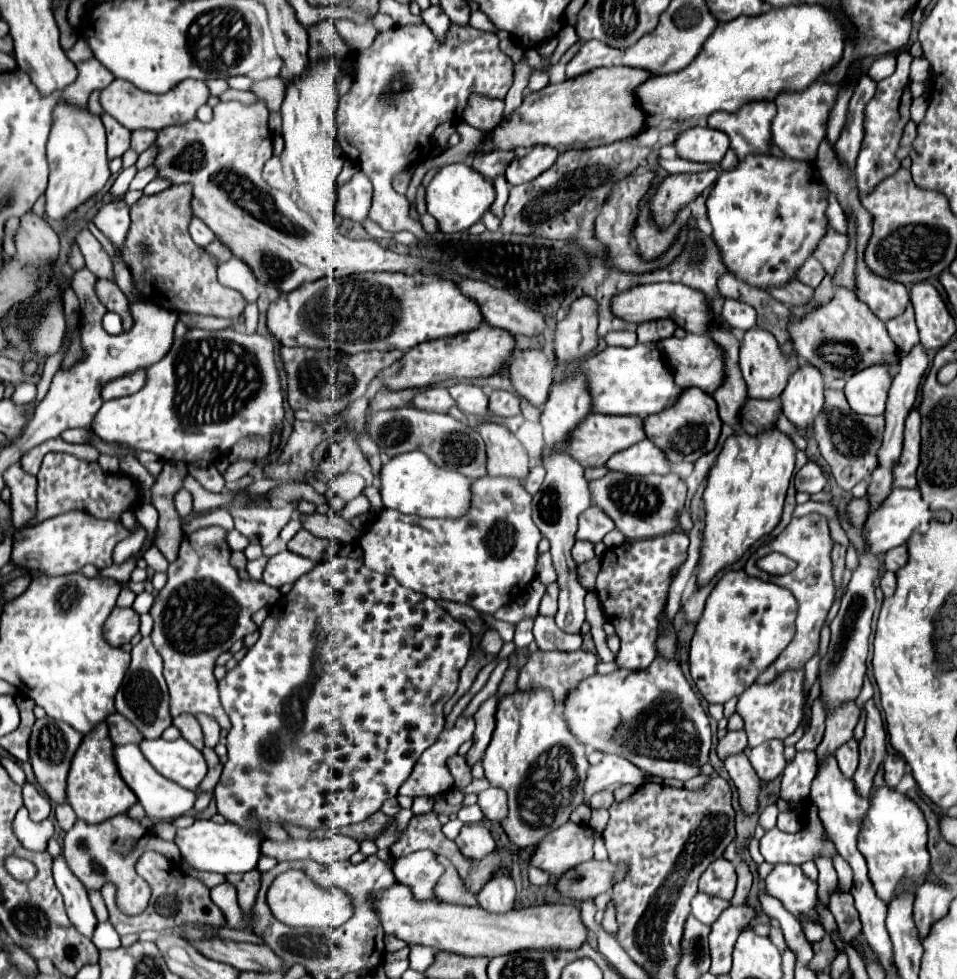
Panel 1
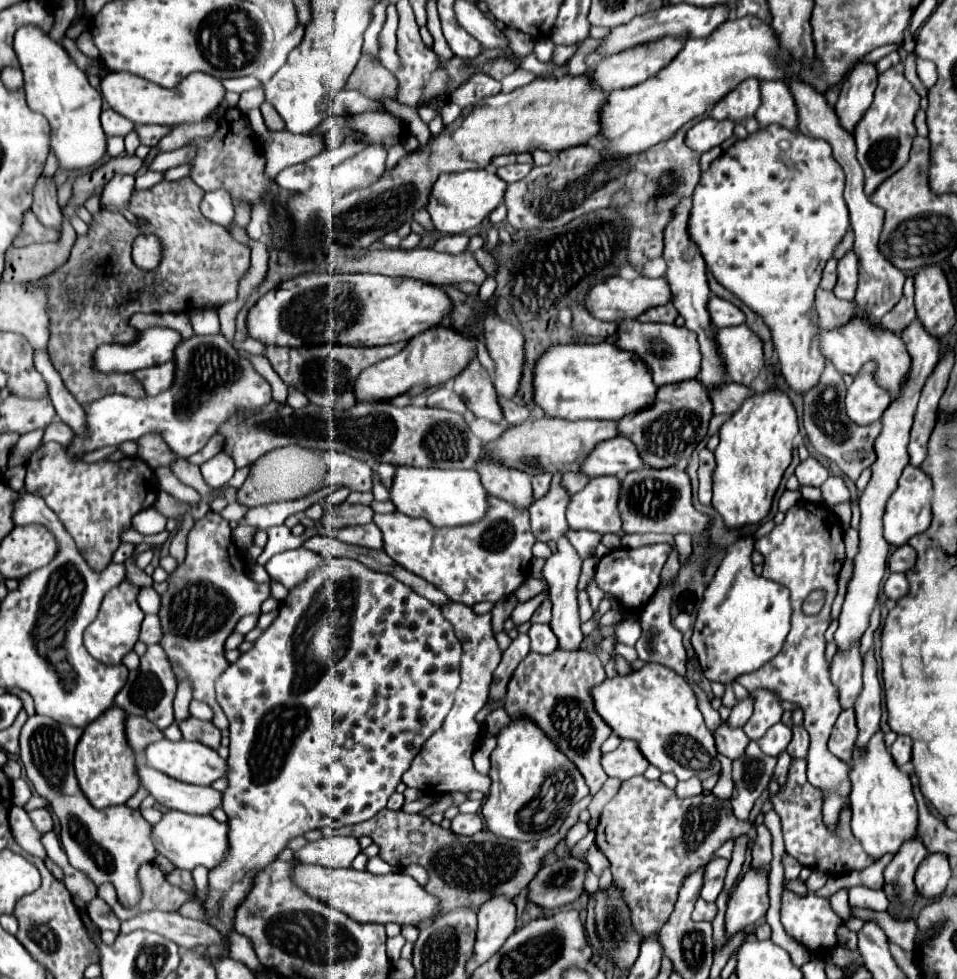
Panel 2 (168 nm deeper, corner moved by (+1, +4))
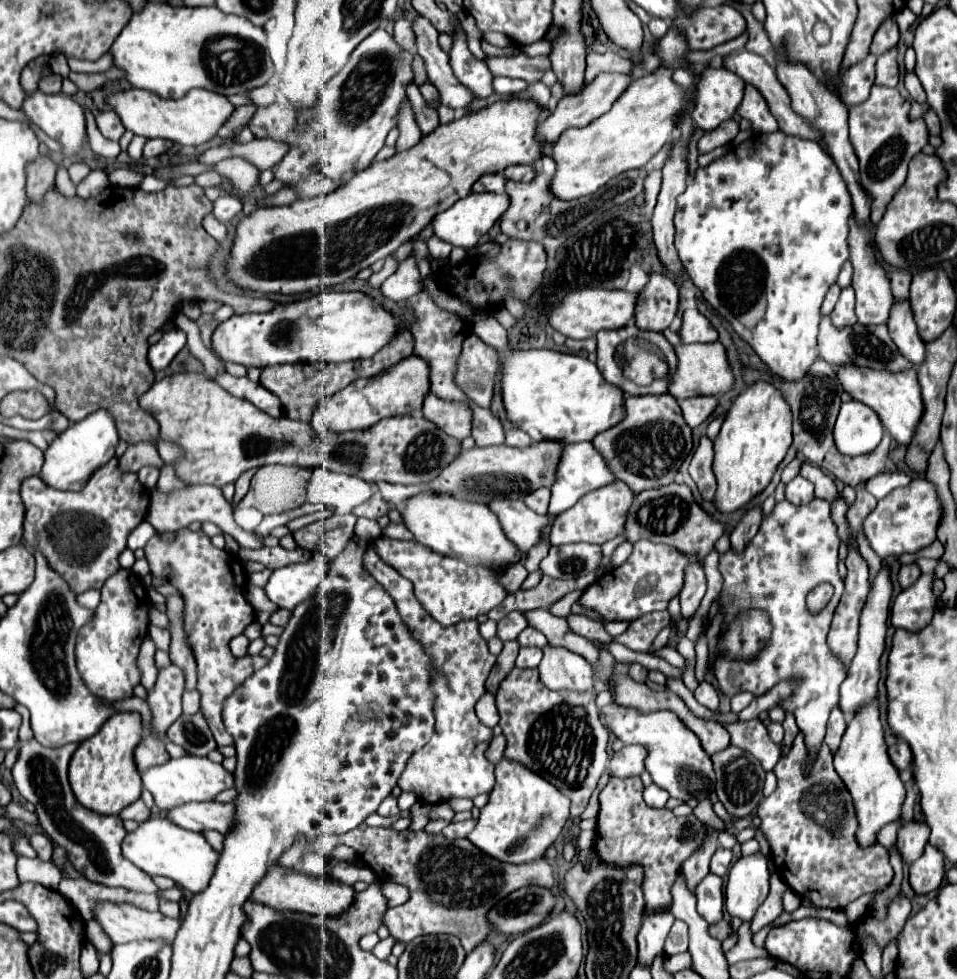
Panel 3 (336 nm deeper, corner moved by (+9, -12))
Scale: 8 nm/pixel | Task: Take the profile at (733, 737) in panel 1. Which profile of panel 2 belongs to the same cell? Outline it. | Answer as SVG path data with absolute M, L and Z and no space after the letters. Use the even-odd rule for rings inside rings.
M749 696L749 698L745 698L745 700L741 700L735 708L733 708L733 712L731 712L731 716L729 716L729 724L735 724L735 726L743 726L749 718L751 718L751 712L753 712L753 698Z

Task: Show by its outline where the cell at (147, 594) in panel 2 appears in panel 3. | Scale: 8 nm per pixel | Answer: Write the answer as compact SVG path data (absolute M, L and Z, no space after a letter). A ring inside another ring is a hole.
M149 626L149 638L155 642L157 648L169 650L169 630L161 630L155 626Z

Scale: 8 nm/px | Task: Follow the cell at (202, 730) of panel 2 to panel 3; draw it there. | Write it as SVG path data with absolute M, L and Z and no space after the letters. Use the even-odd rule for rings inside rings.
M201 712L193 716L179 716L179 720L171 724L167 738L173 744L179 744L181 748L185 748L185 752L191 756L207 756L217 748L213 734L205 718L201 716Z

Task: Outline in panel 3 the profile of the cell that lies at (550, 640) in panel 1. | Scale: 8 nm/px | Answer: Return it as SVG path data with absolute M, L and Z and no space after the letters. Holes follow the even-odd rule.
M521 648L515 666L517 668L537 668L541 662L543 652L539 648Z

